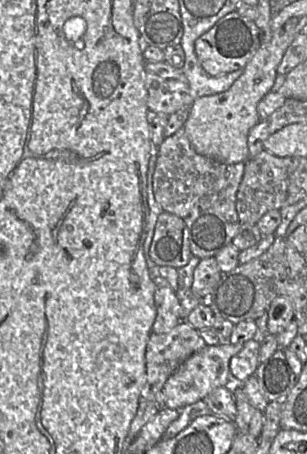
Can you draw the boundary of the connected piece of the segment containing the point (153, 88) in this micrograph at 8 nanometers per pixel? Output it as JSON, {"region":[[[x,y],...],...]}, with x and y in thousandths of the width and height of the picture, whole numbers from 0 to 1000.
{"region":[[[472,137],[472,194],[489,249],[554,253],[616,242],[635,218],[590,150],[541,137]]]}

